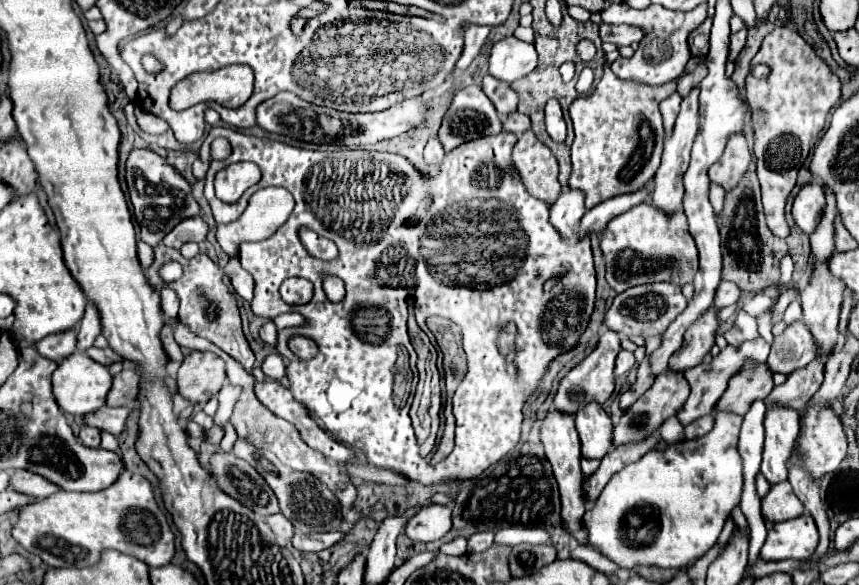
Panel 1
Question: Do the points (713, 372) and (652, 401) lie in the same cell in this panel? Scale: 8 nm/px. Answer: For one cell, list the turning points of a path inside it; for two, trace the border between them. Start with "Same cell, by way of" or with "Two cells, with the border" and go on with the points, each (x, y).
Two cells, with the border (676, 416), (681, 411), (681, 408), (683, 408), (683, 406), (685, 405), (687, 398), (690, 396), (690, 386), (687, 380), (685, 380), (683, 373)

